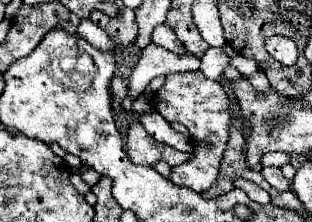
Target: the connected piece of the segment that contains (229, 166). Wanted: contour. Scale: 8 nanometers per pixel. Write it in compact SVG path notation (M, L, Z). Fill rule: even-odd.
M231 127L231 135L221 159L221 169L219 169L219 177L215 181L215 185L211 185L209 191L203 193L205 199L213 199L219 197L231 189L235 189L235 177L243 177L249 179L257 185L261 185L263 189L269 189L269 183L265 181L265 177L261 175L261 171L253 171L247 167L247 153L245 153L245 133L239 131L237 127Z

